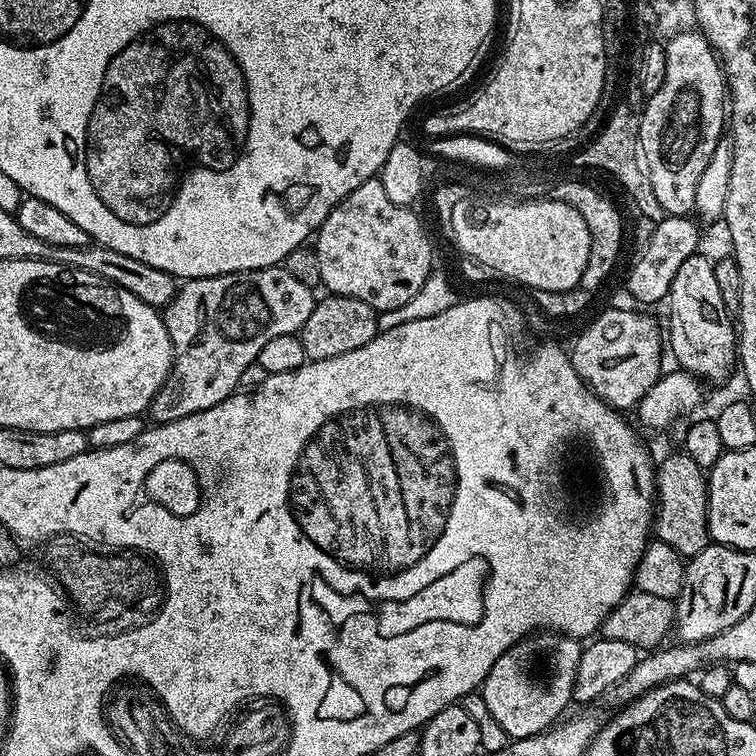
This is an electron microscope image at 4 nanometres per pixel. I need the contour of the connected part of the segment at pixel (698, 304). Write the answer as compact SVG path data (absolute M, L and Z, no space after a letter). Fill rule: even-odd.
M703 254L686 258L674 274L674 282L668 291L666 301L668 307L668 328L666 324L666 344L672 347L672 356L679 367L701 381L709 380L712 384L720 384L738 364L738 328L734 323L733 313L726 310L726 302L722 302L722 290L718 290L718 278L714 278L714 264Z

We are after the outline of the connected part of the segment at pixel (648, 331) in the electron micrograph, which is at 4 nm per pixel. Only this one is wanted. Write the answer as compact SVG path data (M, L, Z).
M608 308L570 347L572 365L588 389L617 410L635 409L650 386L658 383L662 328L652 316L628 308Z

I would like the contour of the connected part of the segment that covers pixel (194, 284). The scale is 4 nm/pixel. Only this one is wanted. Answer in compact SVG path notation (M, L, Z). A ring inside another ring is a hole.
M283 266L274 268L259 268L258 270L250 270L249 272L231 272L230 274L222 274L221 276L207 276L206 278L198 278L197 280L185 280L176 289L176 296L171 304L163 309L164 325L170 334L170 342L172 343L172 370L168 373L168 381L158 390L158 394L152 399L150 416L156 424L165 424L166 422L174 422L178 418L186 418L195 412L202 410L210 410L210 406L218 406L218 402L225 400L227 396L233 395L241 387L240 379L245 374L246 368L256 363L258 358L258 350L262 350L262 346L266 346L266 342L270 342L270 338L278 338L278 334L297 335L300 327L306 322L306 318L310 318L310 314L314 310L318 296L315 291L306 286L302 286L302 282L298 282L298 278L294 278L294 274L290 274Z

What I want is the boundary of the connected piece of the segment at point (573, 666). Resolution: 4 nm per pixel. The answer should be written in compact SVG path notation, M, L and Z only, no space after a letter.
M540 630L531 636L525 636L523 640L506 650L494 666L490 666L490 674L486 674L482 685L482 695L490 714L494 714L502 730L512 740L521 740L527 736L537 736L539 732L547 732L557 723L556 720L568 704L573 703L572 691L574 690L574 674L578 674L578 658L582 651L579 639L565 636L551 630Z

